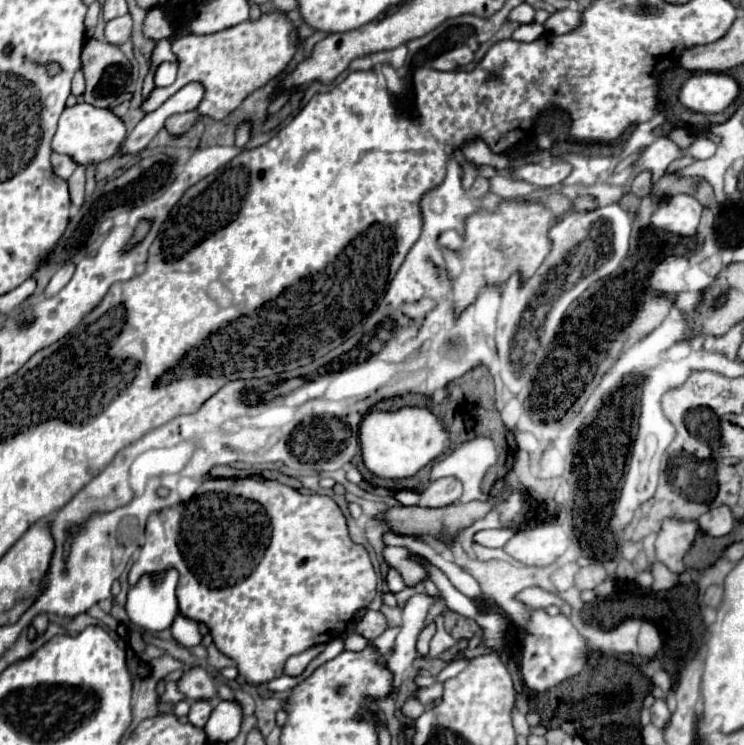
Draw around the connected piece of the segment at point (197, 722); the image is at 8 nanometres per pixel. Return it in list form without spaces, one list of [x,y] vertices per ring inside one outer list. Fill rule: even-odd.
[[[197,700],[197,702],[191,702],[191,710],[189,710],[189,716],[187,716],[187,718],[189,718],[189,722],[191,722],[193,726],[203,728],[203,726],[207,724],[211,712],[213,712],[213,706],[211,706],[209,702]]]

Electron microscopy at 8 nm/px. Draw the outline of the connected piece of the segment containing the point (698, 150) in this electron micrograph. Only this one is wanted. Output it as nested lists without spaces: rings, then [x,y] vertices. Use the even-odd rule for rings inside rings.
[[[697,136],[695,140],[693,140],[693,144],[689,146],[689,148],[685,148],[685,150],[681,150],[685,156],[691,156],[691,158],[695,158],[695,160],[707,160],[707,158],[711,158],[713,154],[715,154],[715,144],[713,144],[713,140],[709,140],[709,138],[705,138],[705,136]]]

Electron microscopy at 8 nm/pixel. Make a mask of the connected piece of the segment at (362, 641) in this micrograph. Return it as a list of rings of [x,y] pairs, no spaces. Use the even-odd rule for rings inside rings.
[[[351,633],[344,642],[344,648],[345,650],[358,652],[359,650],[363,650],[363,648],[365,648],[365,644],[367,644],[367,640],[365,638],[356,633]]]

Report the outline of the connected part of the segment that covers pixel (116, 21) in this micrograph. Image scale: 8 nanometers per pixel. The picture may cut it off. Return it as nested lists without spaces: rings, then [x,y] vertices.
[[[129,14],[119,16],[119,18],[113,18],[105,26],[105,40],[109,44],[119,46],[119,44],[123,44],[125,40],[131,38],[131,30],[133,30],[133,20],[131,20]]]

